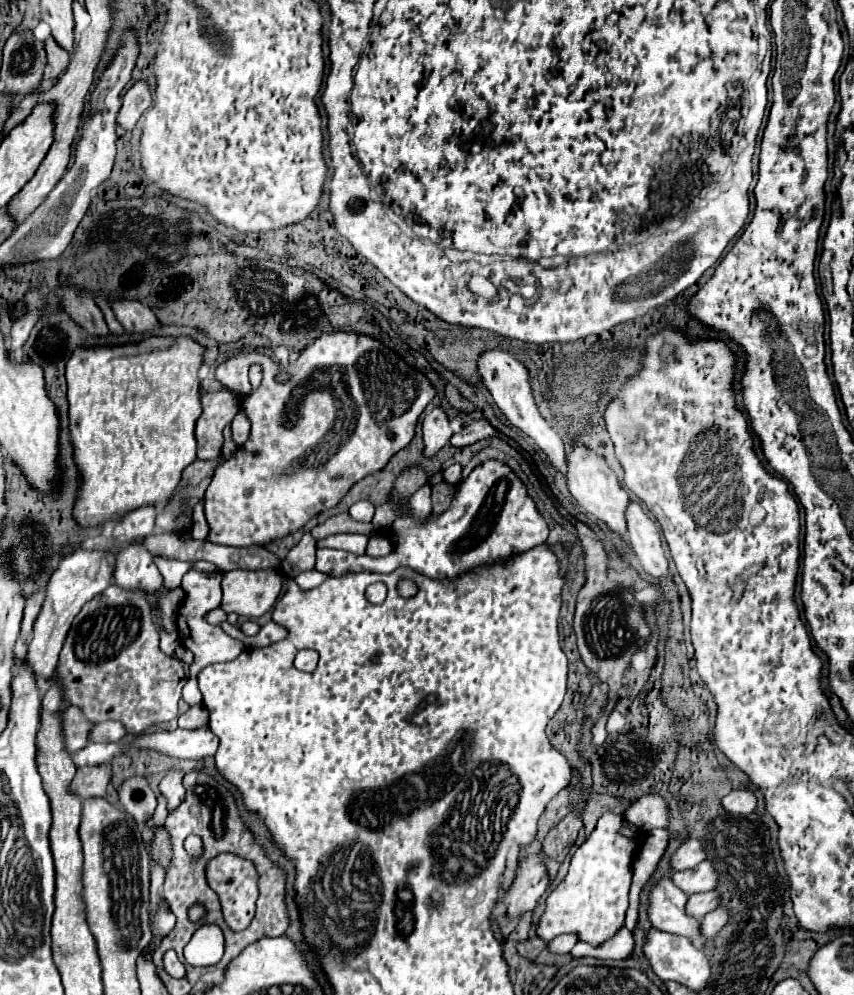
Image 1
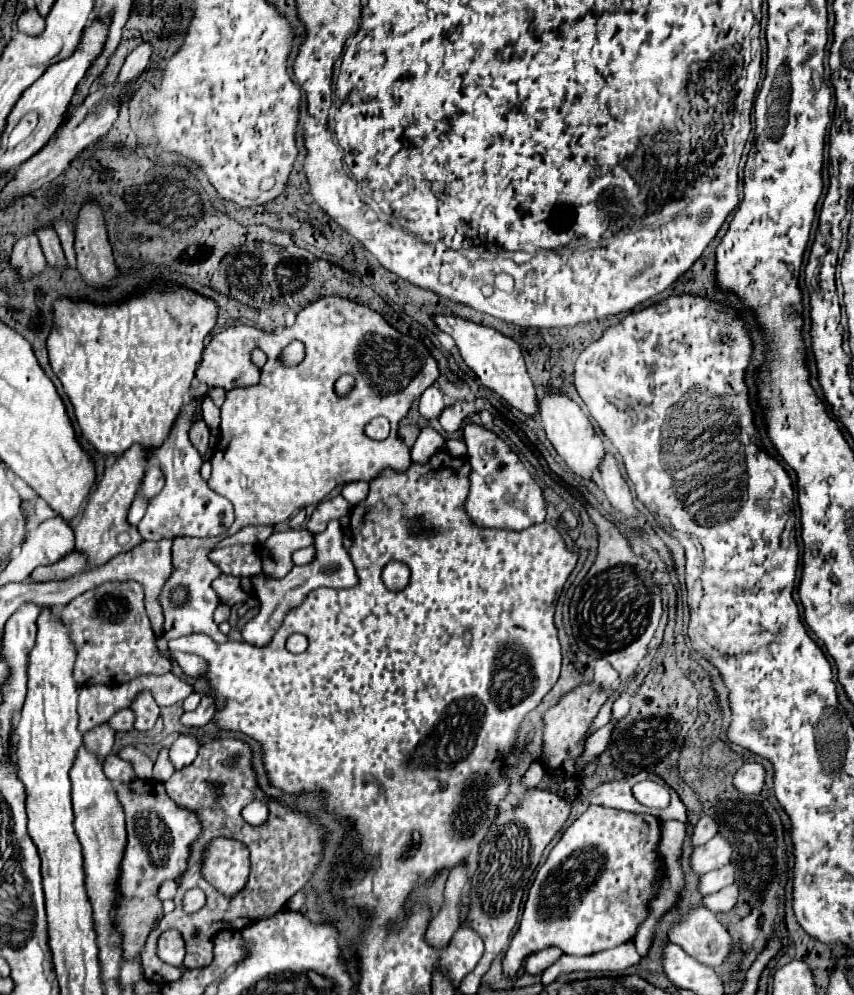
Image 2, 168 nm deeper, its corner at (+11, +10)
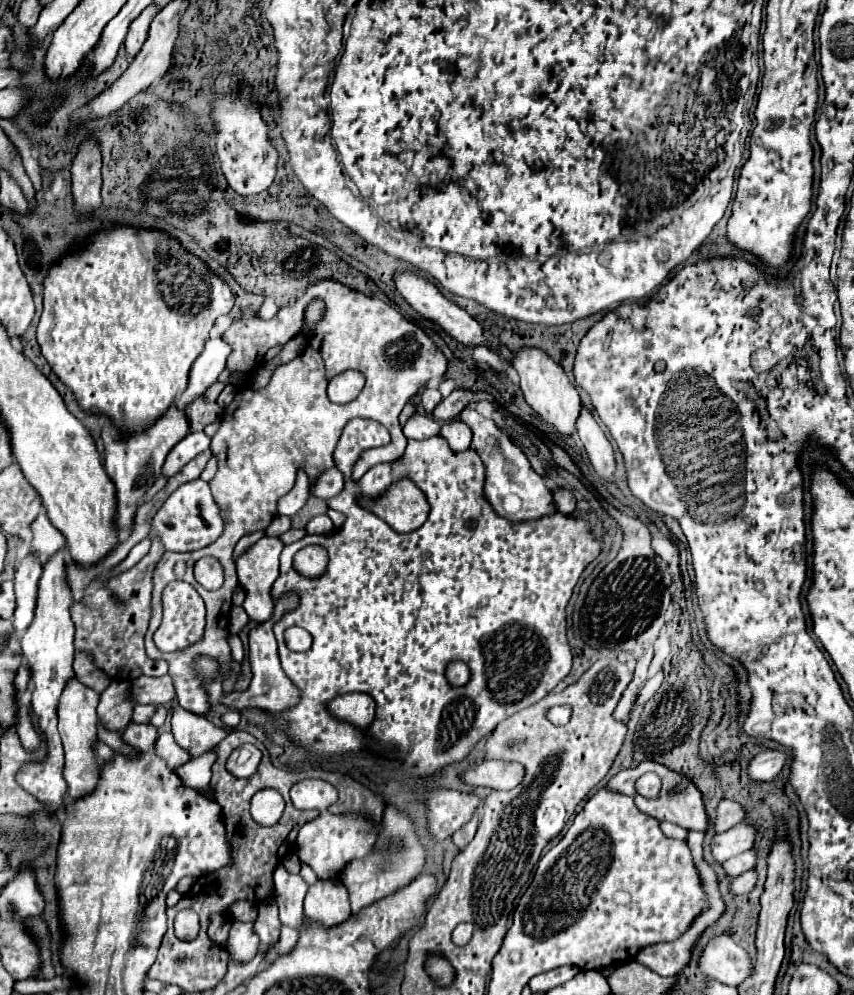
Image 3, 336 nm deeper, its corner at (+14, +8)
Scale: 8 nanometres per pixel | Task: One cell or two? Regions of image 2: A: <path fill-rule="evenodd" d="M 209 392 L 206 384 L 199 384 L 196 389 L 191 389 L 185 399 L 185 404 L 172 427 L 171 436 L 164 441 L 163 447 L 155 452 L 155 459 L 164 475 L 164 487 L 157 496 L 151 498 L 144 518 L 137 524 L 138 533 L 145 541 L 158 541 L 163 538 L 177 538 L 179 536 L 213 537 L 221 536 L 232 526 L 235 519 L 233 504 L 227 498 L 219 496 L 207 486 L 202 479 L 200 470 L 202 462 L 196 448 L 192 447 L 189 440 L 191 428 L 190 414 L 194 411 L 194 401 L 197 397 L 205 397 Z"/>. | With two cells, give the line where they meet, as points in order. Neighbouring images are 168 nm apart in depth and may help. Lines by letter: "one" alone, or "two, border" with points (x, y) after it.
A: one

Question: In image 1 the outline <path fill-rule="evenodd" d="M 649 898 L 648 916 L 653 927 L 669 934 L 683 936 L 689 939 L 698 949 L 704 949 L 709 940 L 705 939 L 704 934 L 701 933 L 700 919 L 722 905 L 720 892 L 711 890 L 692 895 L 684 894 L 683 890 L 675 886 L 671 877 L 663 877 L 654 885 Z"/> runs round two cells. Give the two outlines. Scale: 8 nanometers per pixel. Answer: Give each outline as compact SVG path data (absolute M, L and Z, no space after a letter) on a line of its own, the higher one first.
M663 877L650 892L648 916L657 930L689 939L698 949L704 949L708 939L701 933L700 919L686 913L690 895L675 886L671 877Z
M717 890L700 892L690 895L686 904L686 913L692 917L702 919L708 912L722 905L722 897Z

